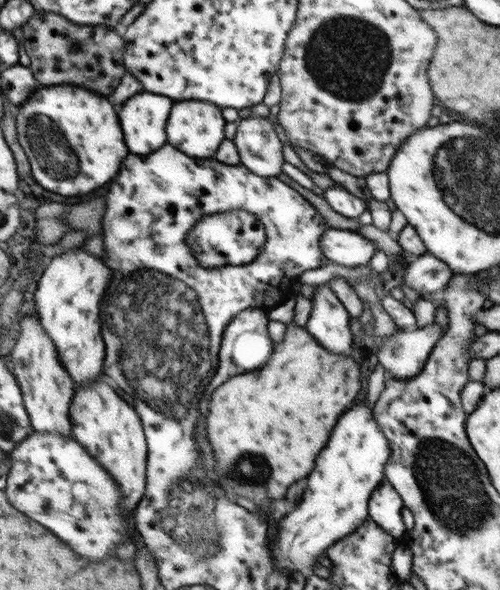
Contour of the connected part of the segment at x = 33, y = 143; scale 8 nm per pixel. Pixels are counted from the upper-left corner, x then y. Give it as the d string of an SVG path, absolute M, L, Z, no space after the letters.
M51 85L38 87L31 97L19 105L17 129L19 143L31 163L35 181L53 193L59 195L85 195L113 179L125 161L127 149L119 117L115 115L113 105L99 92L90 91L73 85Z

